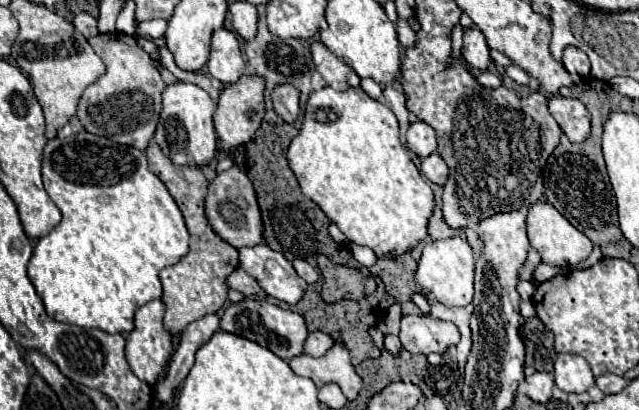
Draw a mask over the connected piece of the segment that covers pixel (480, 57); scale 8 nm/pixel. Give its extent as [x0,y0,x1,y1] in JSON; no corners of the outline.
[463,29,491,71]

